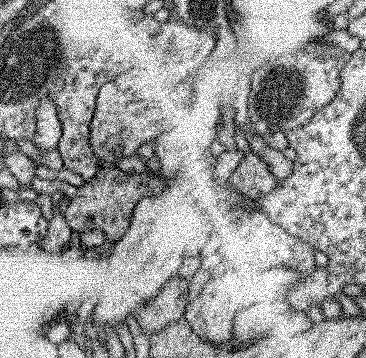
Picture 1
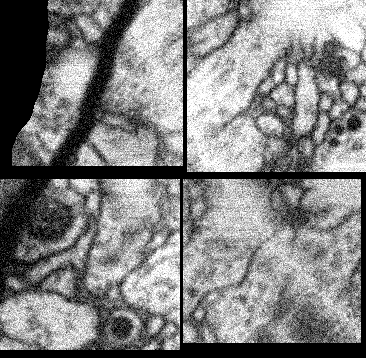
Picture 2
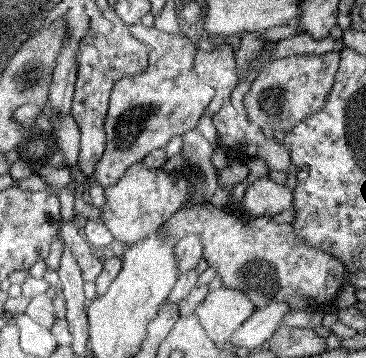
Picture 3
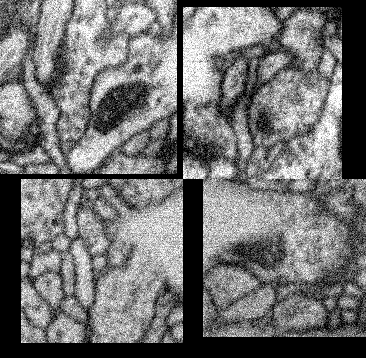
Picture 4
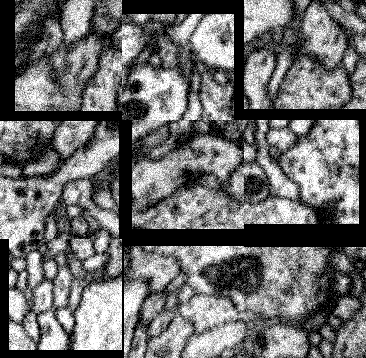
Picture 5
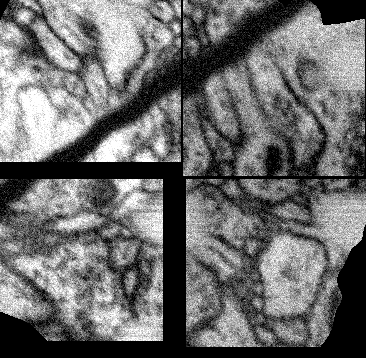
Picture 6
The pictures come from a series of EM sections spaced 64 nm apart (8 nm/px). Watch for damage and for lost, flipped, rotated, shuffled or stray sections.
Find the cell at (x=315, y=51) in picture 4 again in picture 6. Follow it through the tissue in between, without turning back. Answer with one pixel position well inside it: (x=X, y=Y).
(x=230, y=334)

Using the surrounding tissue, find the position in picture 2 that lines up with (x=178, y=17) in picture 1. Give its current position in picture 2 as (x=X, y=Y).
(x=146, y=321)

